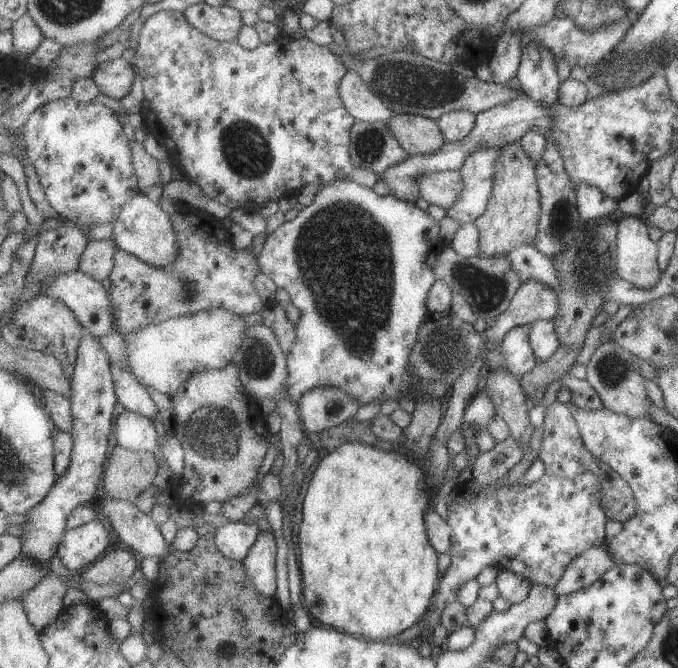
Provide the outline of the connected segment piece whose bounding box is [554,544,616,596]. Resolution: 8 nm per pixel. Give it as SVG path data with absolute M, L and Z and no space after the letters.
M606 544L590 547L568 564L567 572L554 590L558 596L575 593L596 582L615 564L616 560Z

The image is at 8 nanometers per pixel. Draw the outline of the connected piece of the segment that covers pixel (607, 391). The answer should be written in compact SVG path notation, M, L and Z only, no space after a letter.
M610 338L610 340L602 342L585 366L586 380L594 387L606 409L619 415L626 415L631 419L652 419L650 406L653 402L646 393L646 379L637 369L635 359L634 354L624 350Z

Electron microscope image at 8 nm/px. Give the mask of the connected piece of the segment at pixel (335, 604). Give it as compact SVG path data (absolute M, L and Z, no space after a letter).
M352 441L344 443L334 452L329 452L320 462L311 484L307 489L305 502L303 504L303 523L299 534L301 548L302 572L304 573L304 592L307 608L318 618L322 624L332 626L338 630L358 635L361 638L371 641L388 640L394 636L400 636L414 624L420 623L425 614L435 603L435 596L441 588L442 578L440 578L440 555L439 551L432 544L429 528L427 525L428 513L434 508L433 495L431 495L430 484L428 484L428 474L422 470L422 465L414 458L397 452L388 452L370 443Z

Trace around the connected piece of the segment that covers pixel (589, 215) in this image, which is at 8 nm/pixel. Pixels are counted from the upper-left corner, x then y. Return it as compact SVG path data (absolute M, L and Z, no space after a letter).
M579 182L574 186L577 196L576 206L584 223L606 216L606 214L612 214L618 208L617 204L620 200L609 197L598 187L585 182Z

